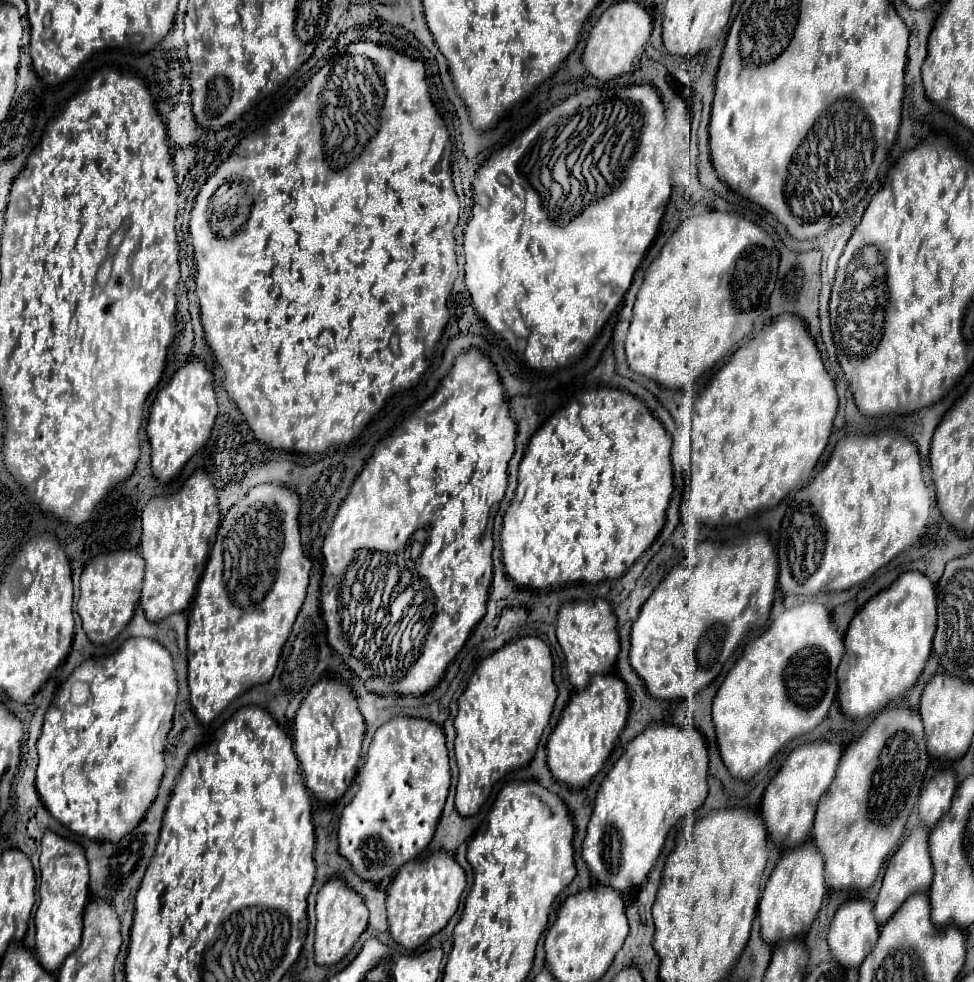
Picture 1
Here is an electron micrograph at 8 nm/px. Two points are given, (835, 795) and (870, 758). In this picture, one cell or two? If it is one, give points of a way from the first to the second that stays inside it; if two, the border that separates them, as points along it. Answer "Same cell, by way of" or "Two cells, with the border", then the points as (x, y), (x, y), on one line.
Same cell, by way of (855, 780)

